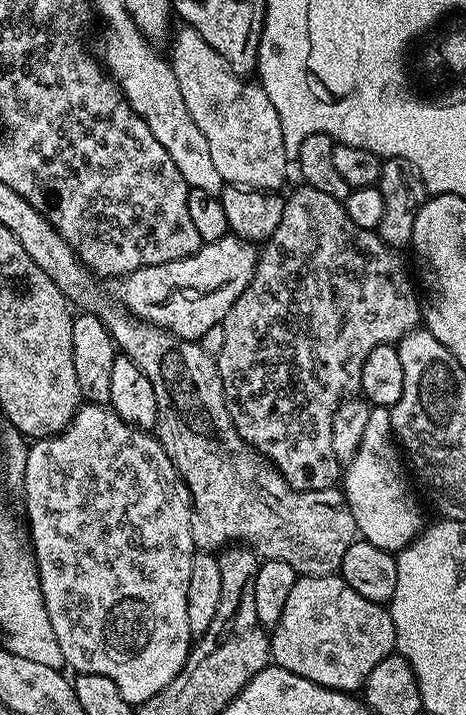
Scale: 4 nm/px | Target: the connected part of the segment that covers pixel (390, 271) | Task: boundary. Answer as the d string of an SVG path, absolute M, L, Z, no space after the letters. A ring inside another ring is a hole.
M301 183L299 187L292 193L287 193L282 210L282 222L278 222L278 230L274 230L274 234L263 245L264 252L262 248L256 262L254 278L246 286L238 302L234 302L234 306L230 306L226 314L223 322L226 342L222 342L222 350L214 359L218 366L218 374L222 378L226 410L238 434L280 471L282 478L286 478L289 486L299 492L309 492L337 487L342 476L342 462L334 454L332 441L336 407L341 400L359 389L362 366L365 365L366 358L370 350L374 350L374 346L396 344L407 332L413 332L415 328L421 327L422 300L419 295L416 297L416 288L408 281L408 268L400 257L403 255L397 249L388 247L376 232L362 230L362 226L354 226L350 214L346 214L343 203L330 198L330 194L322 194L322 190L314 190L314 186L306 183Z

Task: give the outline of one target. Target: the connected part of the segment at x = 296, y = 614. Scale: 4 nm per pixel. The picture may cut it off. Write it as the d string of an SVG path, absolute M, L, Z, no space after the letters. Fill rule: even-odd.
M339 574L331 576L300 576L286 598L286 610L282 618L270 632L270 660L277 668L290 670L323 688L333 688L336 692L355 693L363 689L366 678L382 658L393 655L396 646L396 627L391 611L383 604L362 598Z

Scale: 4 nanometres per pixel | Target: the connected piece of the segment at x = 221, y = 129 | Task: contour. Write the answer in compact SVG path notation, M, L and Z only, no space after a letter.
M187 26L177 27L171 37L171 44L170 63L174 78L182 89L186 110L190 110L190 118L194 118L198 130L202 130L202 135L206 137L210 158L218 174L222 174L225 185L253 190L280 190L288 176L290 158L286 154L286 142L282 142L282 122L278 122L278 110L274 110L274 102L266 98L266 90L259 83L239 76L228 65L226 58L222 58L222 54L218 54L218 50L214 50L214 46L210 46L210 42L198 34L198 30Z

